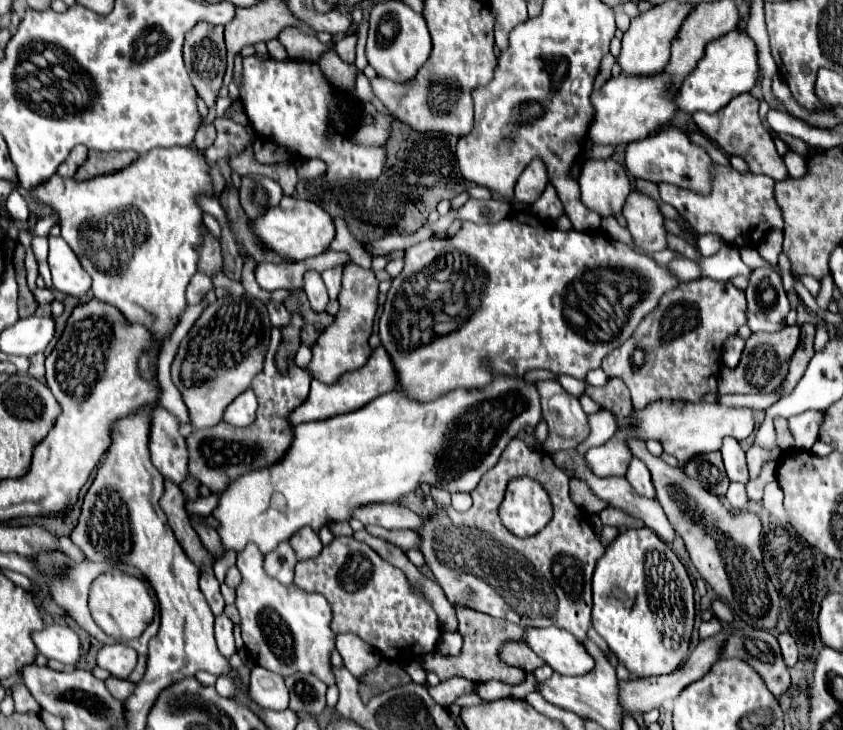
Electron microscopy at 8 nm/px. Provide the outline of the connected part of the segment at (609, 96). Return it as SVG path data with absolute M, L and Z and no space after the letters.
M660 72L656 76L640 76L634 78L630 74L620 74L610 78L600 90L592 92L594 118L590 122L586 138L596 146L624 146L634 140L646 138L650 130L672 120L676 106L672 102L672 94L666 94L670 88L670 78Z

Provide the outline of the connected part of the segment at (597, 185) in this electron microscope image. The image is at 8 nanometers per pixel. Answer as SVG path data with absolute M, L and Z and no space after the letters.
M586 160L580 168L578 184L582 202L602 218L622 214L624 202L632 192L632 182L622 164L608 160Z

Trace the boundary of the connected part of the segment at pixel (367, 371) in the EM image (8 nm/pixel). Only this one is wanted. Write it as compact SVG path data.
M378 346L360 370L342 374L342 378L338 378L334 384L324 384L324 382L312 380L312 388L310 388L308 398L304 400L304 404L300 404L296 410L292 410L292 414L288 416L288 422L302 424L302 422L326 420L326 418L332 418L332 416L338 416L338 414L354 412L354 410L366 406L370 400L378 398L380 394L392 392L394 386L396 386L396 374L394 374L392 362L388 358L388 352L382 346Z

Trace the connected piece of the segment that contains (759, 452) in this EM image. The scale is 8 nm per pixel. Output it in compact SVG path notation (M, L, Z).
M750 446L750 450L746 452L746 458L748 458L748 470L750 470L750 478L756 478L758 476L758 472L760 472L760 466L762 466L762 462L766 460L766 458L772 458L772 460L776 460L776 456L780 454L780 450L776 448L774 452L766 452L766 450L762 450L760 446Z

